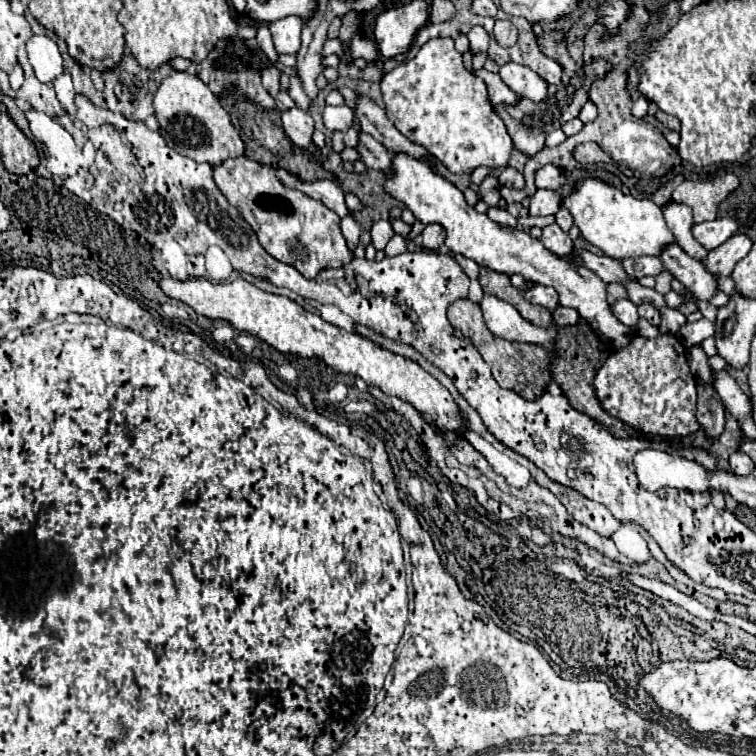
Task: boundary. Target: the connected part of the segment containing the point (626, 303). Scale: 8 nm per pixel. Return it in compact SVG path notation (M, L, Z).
M616 300L612 306L610 306L612 314L626 326L636 326L638 322L638 310L636 310L636 304L632 304L630 300Z

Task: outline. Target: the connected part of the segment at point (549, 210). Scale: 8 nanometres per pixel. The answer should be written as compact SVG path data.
M536 190L530 198L530 214L532 216L554 216L560 210L560 194L552 190Z

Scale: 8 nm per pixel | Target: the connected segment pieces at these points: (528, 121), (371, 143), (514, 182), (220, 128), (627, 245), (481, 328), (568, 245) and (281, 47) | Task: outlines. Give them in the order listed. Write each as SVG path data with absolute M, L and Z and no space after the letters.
M596 58L588 64L582 66L582 70L578 74L574 74L568 82L568 88L564 86L564 92L556 92L554 96L550 96L548 100L542 100L542 102L532 102L528 98L518 98L514 104L498 104L496 106L496 112L502 116L510 136L512 136L512 142L514 142L514 148L518 148L520 152L524 152L526 156L534 156L534 152L542 150L544 148L544 136L556 128L560 128L560 124L576 118L580 114L580 110L584 108L584 104L588 102L588 94L590 94L590 88L592 84L596 82L596 78L604 78L606 74L610 72L610 62L604 60L604 58Z
M360 132L358 134L358 146L356 146L360 160L374 170L382 170L386 172L386 168L390 168L390 152L370 134Z
M510 166L502 170L502 174L498 176L498 180L500 180L500 186L514 186L514 188L522 188L522 184L524 184L522 174L520 174L518 170L510 168Z
M172 72L166 76L154 96L154 110L160 124L160 136L178 154L184 154L196 162L208 162L212 166L222 164L226 158L244 154L244 142L232 126L228 112L198 76L188 72Z
M582 178L576 182L574 192L564 198L562 206L570 210L580 236L616 260L628 256L658 256L666 244L674 242L660 206L656 206L652 200L636 200L634 196L624 196L622 190L602 182L600 178Z
M458 298L448 306L448 320L454 328L462 330L462 334L466 338L472 340L472 344L476 346L476 350L480 352L480 356L484 358L484 362L492 368L494 380L508 390L518 392L522 398L526 400L536 400L540 394L543 394L547 385L552 380L550 370L550 360L552 351L549 351L542 346L534 346L534 344L522 344L522 342L510 342L504 338L494 336L488 326L484 324L480 306L470 302L468 298Z
M550 224L542 228L542 244L544 248L548 248L558 256L568 256L572 250L572 240L568 238L566 232L558 228L558 224Z
M288 16L270 24L272 40L278 54L294 54L300 48L302 20L298 16Z

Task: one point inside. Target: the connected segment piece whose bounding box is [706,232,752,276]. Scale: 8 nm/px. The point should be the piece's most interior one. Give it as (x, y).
(722, 261)

